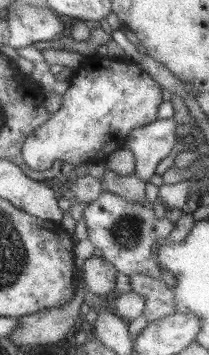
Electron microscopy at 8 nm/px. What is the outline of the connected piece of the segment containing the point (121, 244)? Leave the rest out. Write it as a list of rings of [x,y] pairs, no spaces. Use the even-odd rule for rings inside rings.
[[[102,191],[94,201],[83,206],[82,218],[87,228],[86,239],[101,250],[101,258],[114,265],[119,273],[127,276],[139,273],[141,276],[162,279],[165,276],[157,266],[156,257],[151,254],[151,247],[155,242],[167,241],[182,213],[183,210],[167,208],[165,217],[155,217],[152,204],[148,201],[130,203],[119,195]]]

